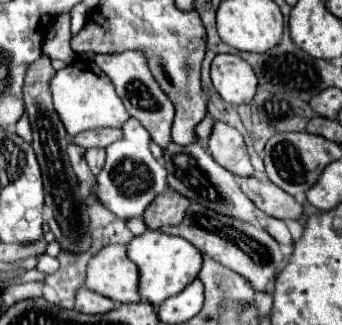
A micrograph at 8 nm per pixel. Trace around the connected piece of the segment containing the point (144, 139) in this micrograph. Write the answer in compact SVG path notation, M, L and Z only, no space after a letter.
M132 118L132 128L122 128L122 138L106 148L106 164L98 174L98 184L94 188L102 206L112 210L120 218L142 216L144 208L166 188L166 168L150 152L150 134L138 120Z

